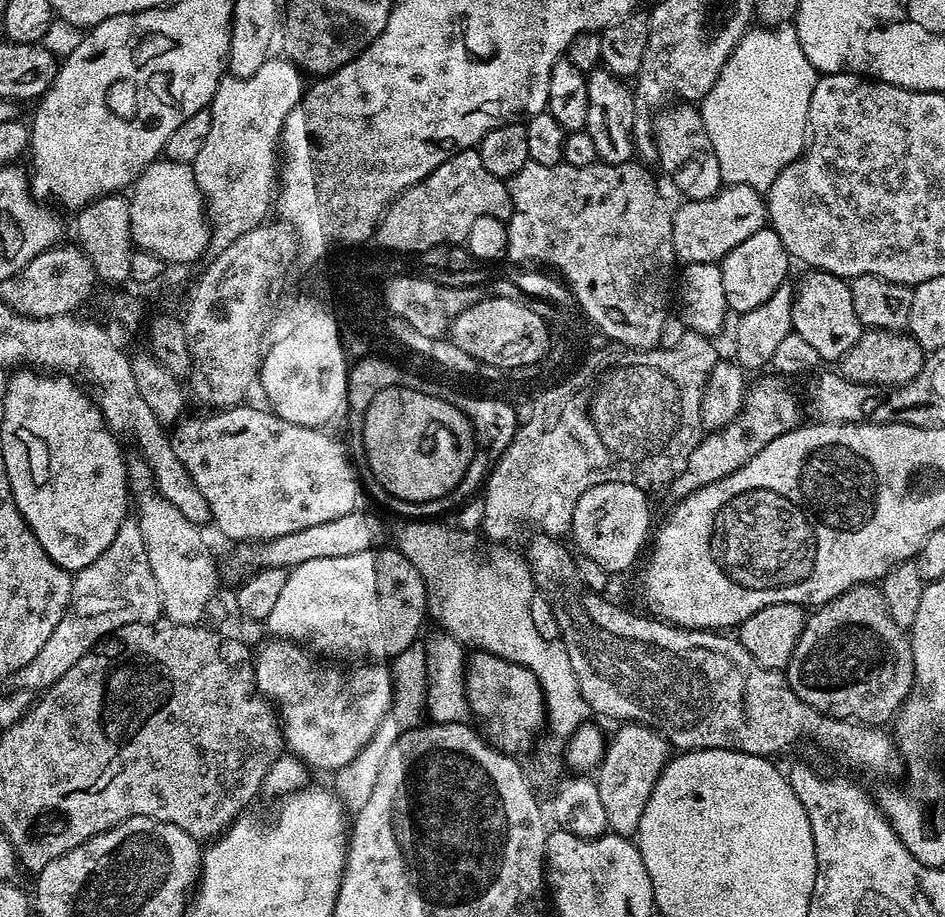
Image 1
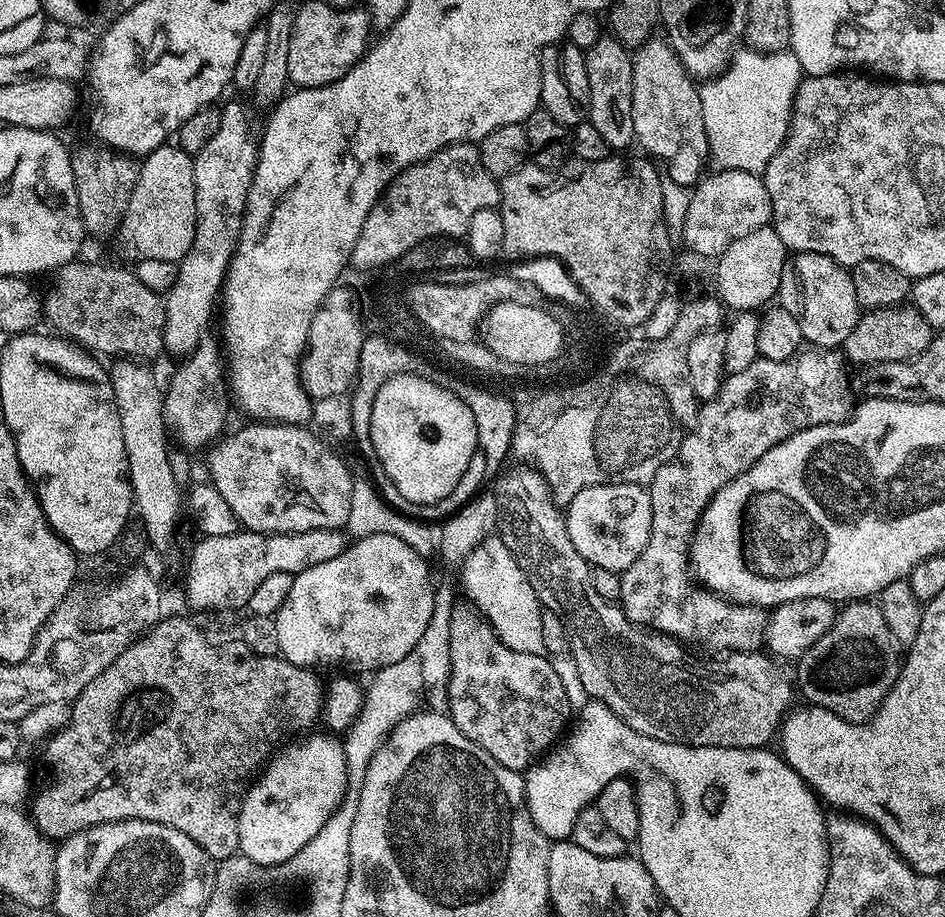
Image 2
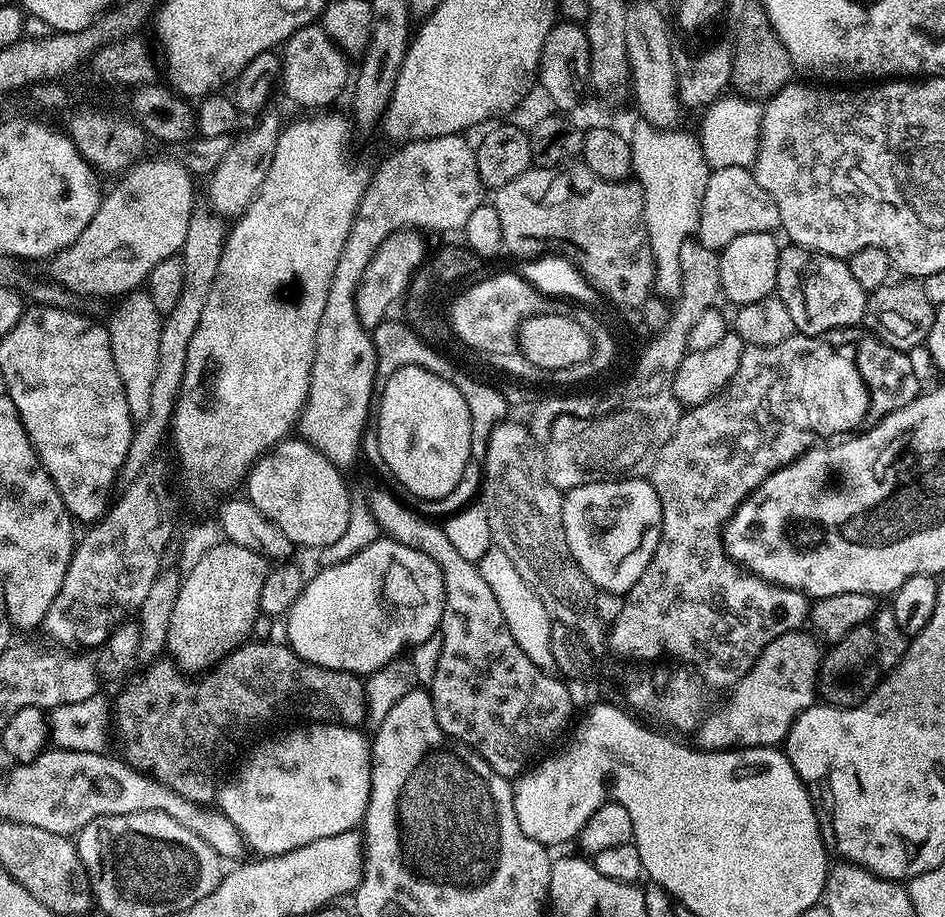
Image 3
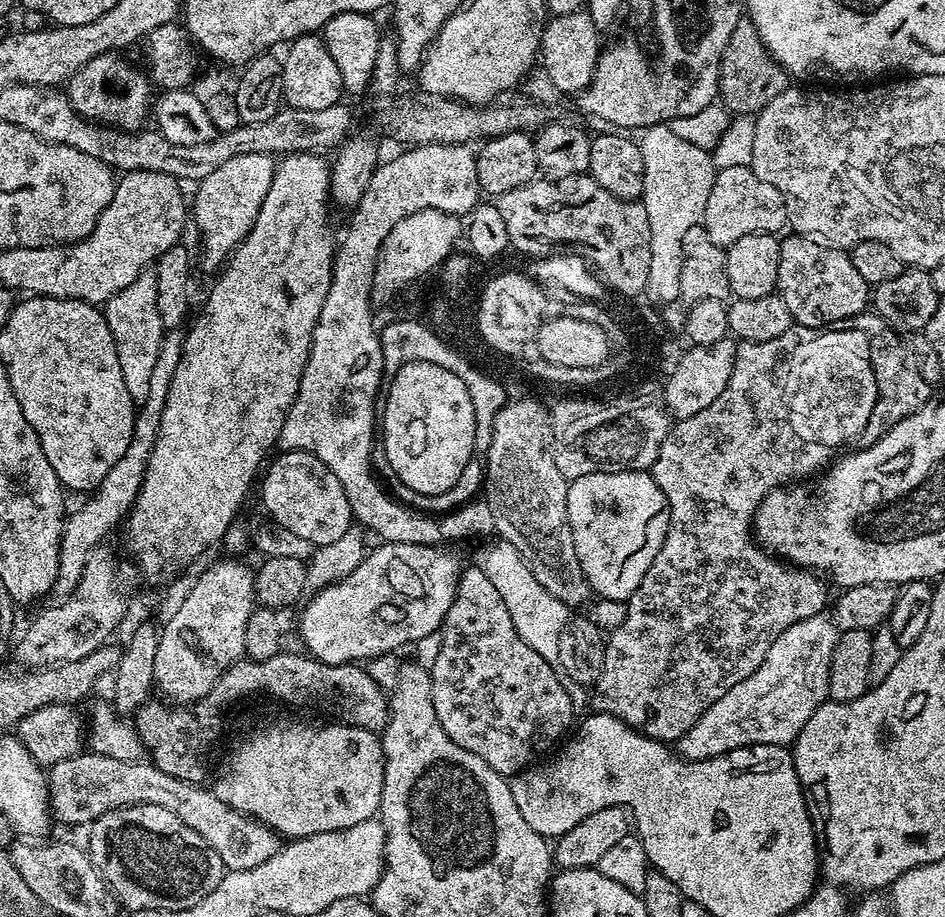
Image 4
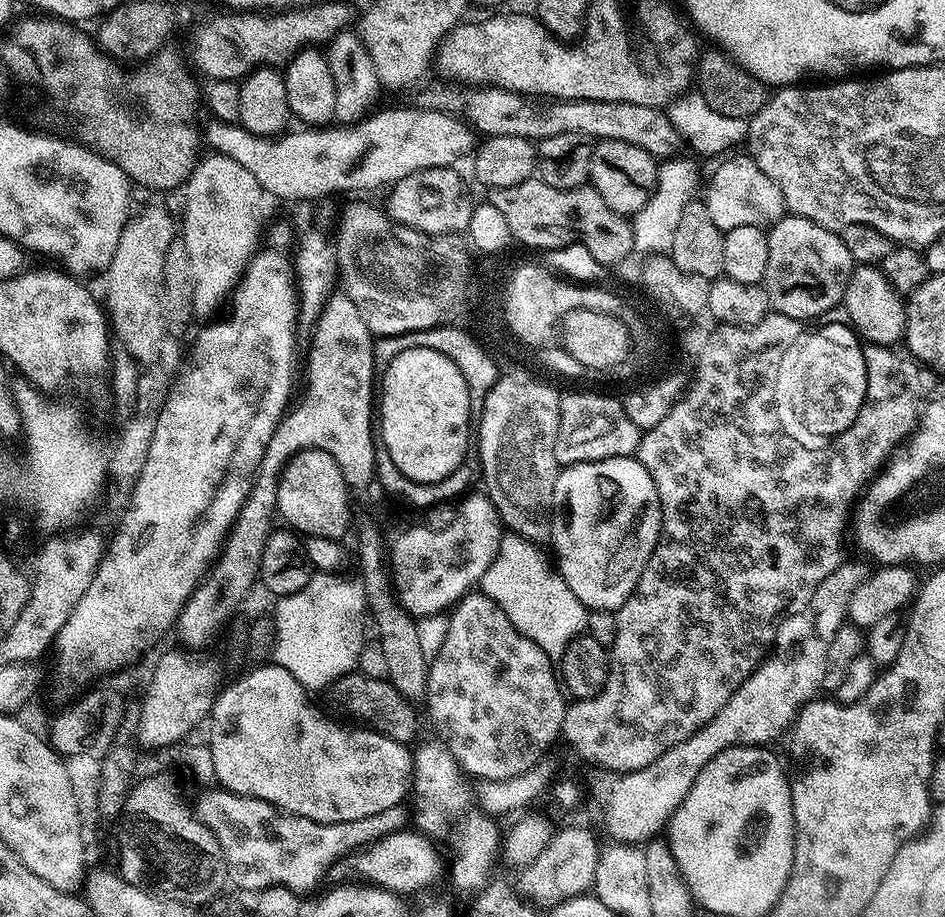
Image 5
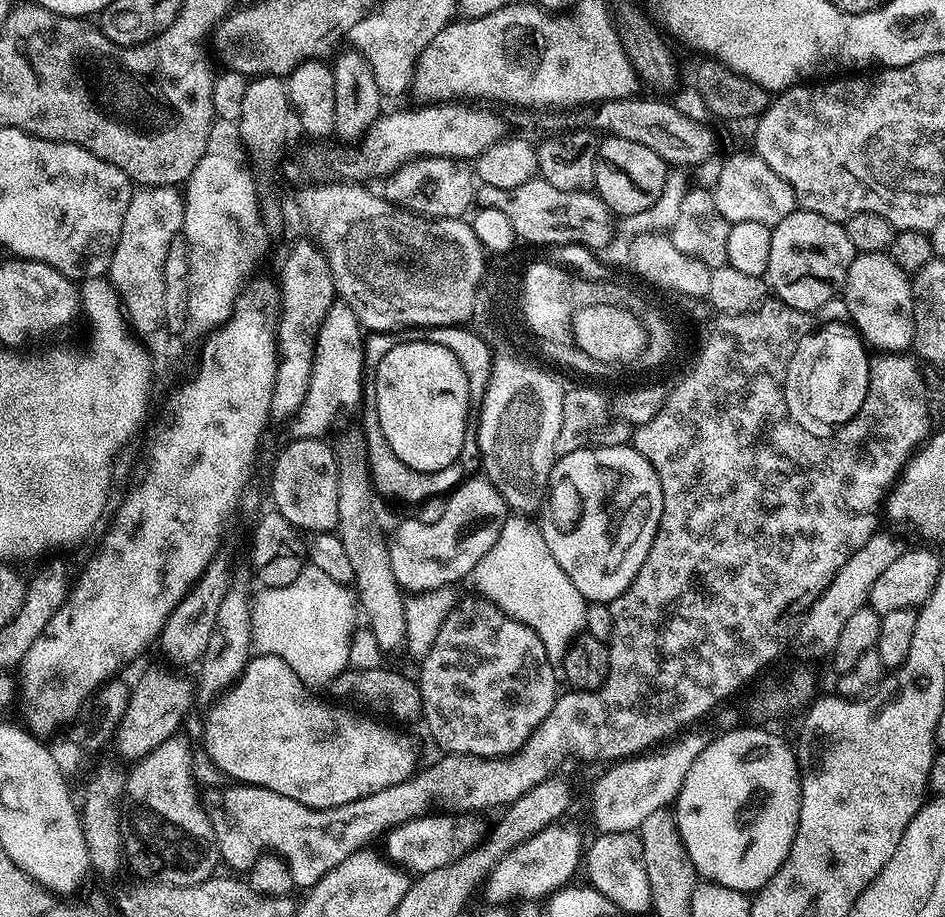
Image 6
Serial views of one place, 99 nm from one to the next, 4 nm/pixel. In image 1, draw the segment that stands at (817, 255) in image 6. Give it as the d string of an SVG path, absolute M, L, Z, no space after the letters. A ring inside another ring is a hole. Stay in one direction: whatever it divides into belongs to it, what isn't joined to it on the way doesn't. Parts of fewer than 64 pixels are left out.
M819 270L805 271L805 276L794 284L792 331L802 334L810 347L818 350L821 361L838 362L858 342L862 331L860 320L854 314L850 298L850 284L845 277Z

